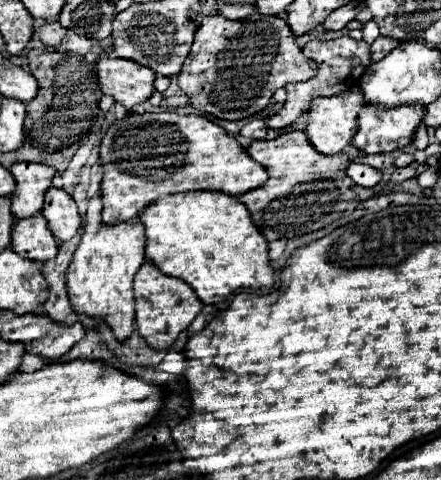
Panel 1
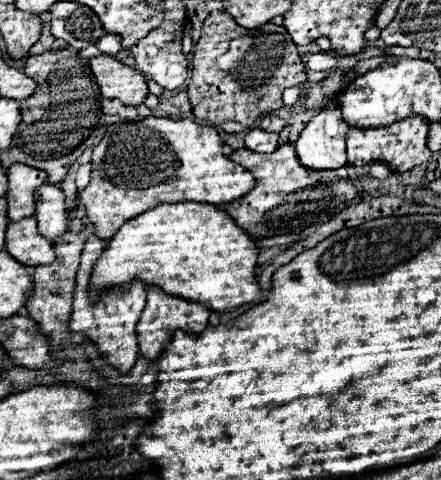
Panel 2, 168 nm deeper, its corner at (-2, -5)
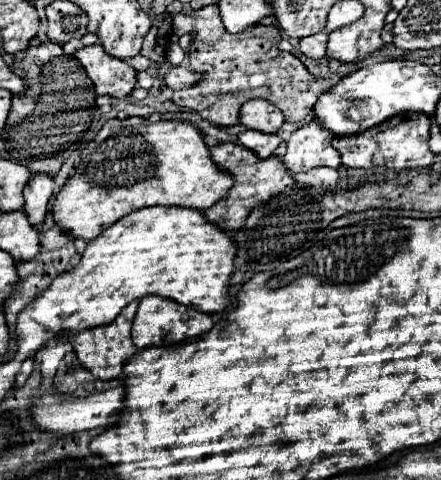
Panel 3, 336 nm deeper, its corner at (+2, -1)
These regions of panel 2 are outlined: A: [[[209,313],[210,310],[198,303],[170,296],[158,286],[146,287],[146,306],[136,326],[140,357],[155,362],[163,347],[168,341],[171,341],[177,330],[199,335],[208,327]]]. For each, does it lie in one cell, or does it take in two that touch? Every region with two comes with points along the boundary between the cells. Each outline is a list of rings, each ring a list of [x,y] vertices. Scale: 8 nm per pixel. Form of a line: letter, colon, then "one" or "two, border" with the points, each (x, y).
A: one

